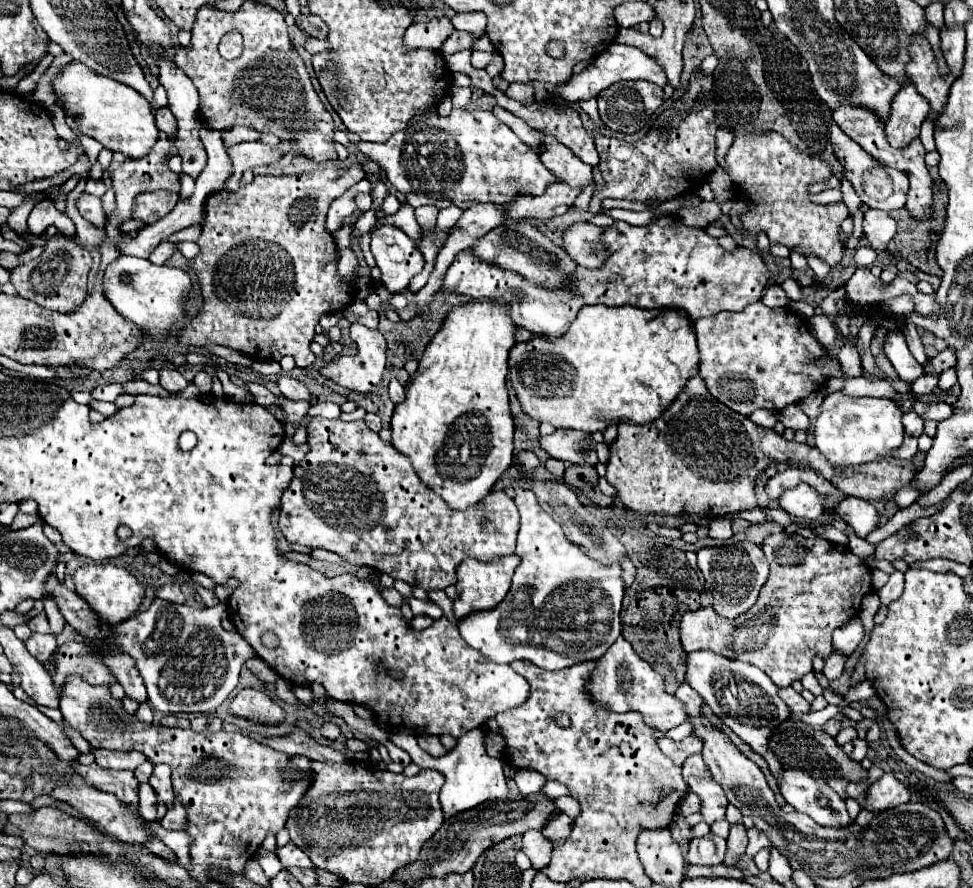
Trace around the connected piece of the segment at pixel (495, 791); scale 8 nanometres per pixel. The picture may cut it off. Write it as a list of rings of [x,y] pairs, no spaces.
[[[484,723],[482,727],[476,727],[474,731],[464,733],[458,739],[456,747],[452,751],[448,751],[448,755],[444,755],[440,759],[434,759],[426,751],[422,751],[418,743],[416,743],[416,737],[412,737],[412,735],[394,733],[394,735],[390,735],[390,741],[394,745],[398,745],[400,749],[404,749],[412,757],[412,762],[418,765],[420,769],[438,769],[440,773],[444,773],[446,783],[444,783],[444,787],[440,791],[440,807],[442,807],[442,813],[446,817],[452,817],[454,813],[474,809],[476,805],[480,805],[484,801],[508,797],[508,785],[506,785],[506,779],[504,779],[502,761],[488,757],[486,749],[484,749],[486,735],[488,735],[488,723]]]

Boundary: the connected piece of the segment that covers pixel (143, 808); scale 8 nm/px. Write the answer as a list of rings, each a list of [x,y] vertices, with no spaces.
[[[140,783],[140,815],[146,821],[156,821],[156,793],[152,791],[152,787],[148,783]]]

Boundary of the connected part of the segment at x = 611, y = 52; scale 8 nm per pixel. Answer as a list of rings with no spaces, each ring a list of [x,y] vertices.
[[[612,43],[580,75],[572,75],[572,81],[558,85],[550,97],[556,99],[556,101],[578,103],[578,101],[586,101],[586,99],[598,97],[600,91],[608,89],[610,85],[614,85],[618,81],[632,81],[632,79],[648,79],[648,81],[652,81],[652,83],[656,83],[660,87],[666,87],[666,83],[668,83],[662,67],[652,57],[648,57],[644,51],[640,51],[638,47],[632,47],[632,45]]]

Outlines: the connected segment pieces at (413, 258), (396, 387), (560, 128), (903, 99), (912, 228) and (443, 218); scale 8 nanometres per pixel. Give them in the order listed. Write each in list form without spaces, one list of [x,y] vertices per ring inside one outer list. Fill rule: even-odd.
[[[384,225],[372,233],[370,251],[382,271],[380,283],[390,293],[402,293],[410,279],[424,267],[424,257],[414,247],[410,237],[392,225]]]
[[[392,379],[390,385],[388,385],[388,389],[390,389],[390,399],[392,399],[394,405],[398,405],[398,403],[404,401],[404,387],[398,383],[398,379]]]
[[[496,91],[496,101],[498,101],[498,105],[502,107],[502,109],[506,109],[506,111],[510,111],[510,113],[514,113],[516,117],[520,117],[520,119],[524,119],[532,129],[538,129],[538,131],[542,131],[542,133],[546,133],[546,135],[552,135],[554,139],[558,139],[562,145],[566,145],[566,147],[570,147],[574,153],[576,153],[576,157],[580,157],[584,163],[588,163],[588,165],[592,165],[592,167],[596,167],[598,165],[598,151],[596,151],[596,147],[594,147],[594,141],[586,135],[586,131],[584,131],[584,127],[582,127],[582,121],[580,121],[580,115],[578,115],[578,111],[574,109],[574,107],[568,107],[568,111],[564,109],[564,107],[560,107],[560,105],[542,105],[542,103],[538,103],[538,101],[534,101],[530,107],[524,107],[522,103],[518,103],[518,101],[514,101],[514,99],[510,99],[510,97],[506,97],[506,95],[502,95],[502,91]]]
[[[912,85],[902,87],[892,101],[892,115],[886,123],[886,139],[892,147],[906,147],[920,133],[920,125],[930,113],[930,105]]]
[[[936,181],[934,183],[934,217],[932,219],[926,219],[926,221],[912,219],[906,209],[898,209],[898,211],[890,213],[896,219],[896,223],[898,223],[898,233],[894,235],[894,241],[888,245],[888,251],[890,253],[900,253],[918,271],[924,271],[924,273],[930,273],[930,275],[936,275],[936,277],[942,275],[942,269],[938,267],[934,253],[936,253],[936,243],[940,239],[940,233],[942,233],[942,215],[946,213],[946,201],[948,201],[946,185],[942,181]]]
[[[454,205],[446,207],[446,209],[440,209],[440,213],[438,213],[438,225],[436,225],[436,231],[434,231],[434,243],[436,245],[442,243],[442,239],[448,233],[448,229],[454,227],[454,223],[460,219],[460,215],[462,215],[462,211],[458,207],[454,207]]]

